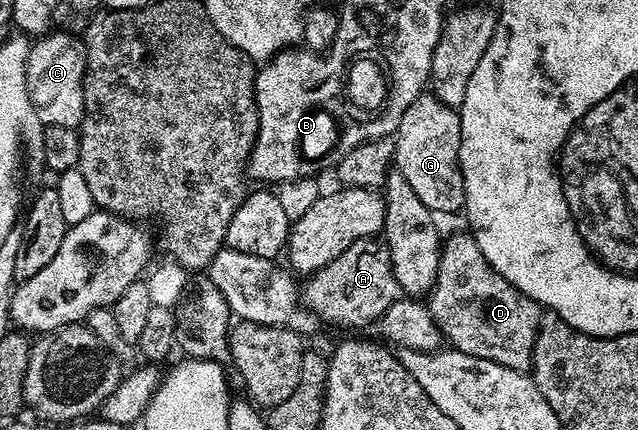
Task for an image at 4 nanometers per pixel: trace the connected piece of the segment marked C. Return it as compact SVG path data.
M52 30L29 47L26 58L28 101L32 104L32 116L40 119L41 125L79 129L84 120L85 70L84 42L79 35Z

